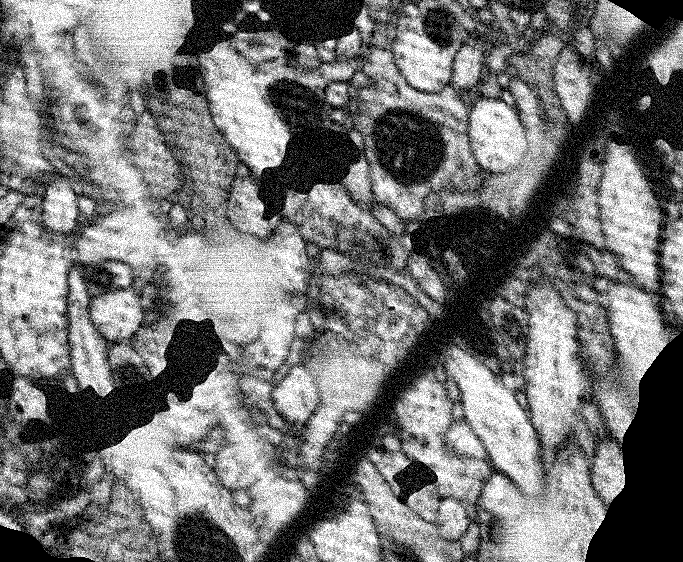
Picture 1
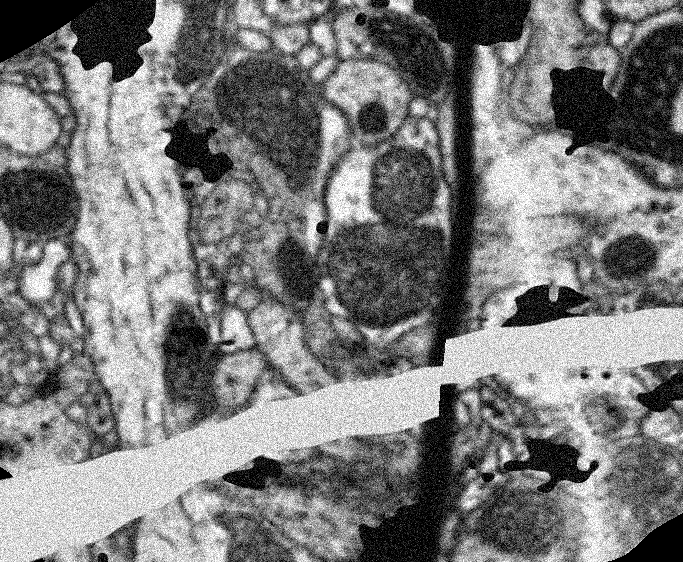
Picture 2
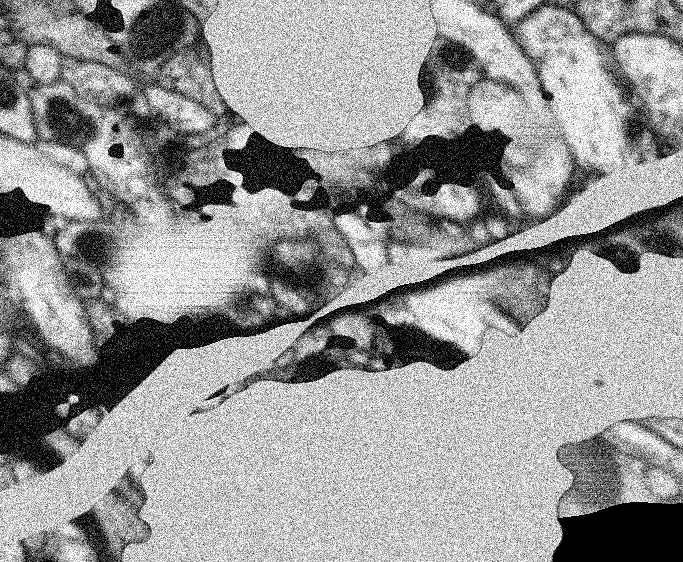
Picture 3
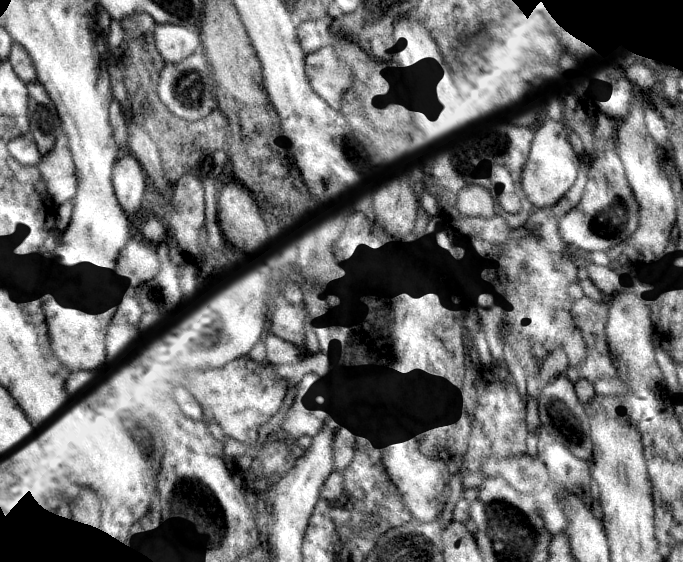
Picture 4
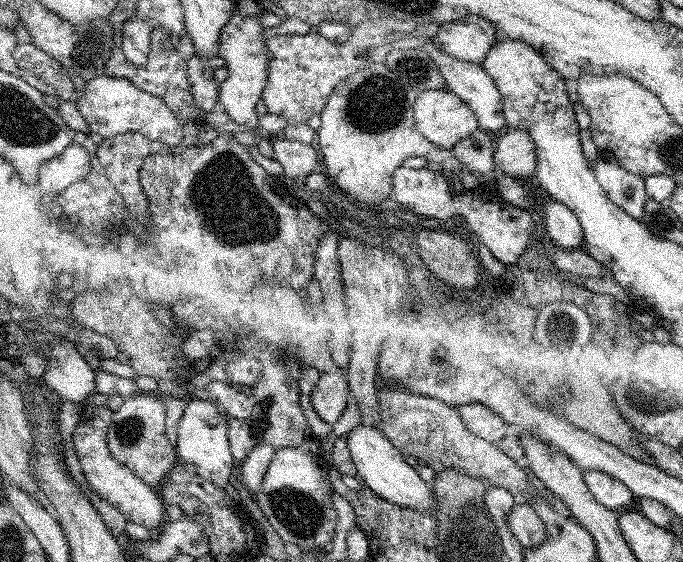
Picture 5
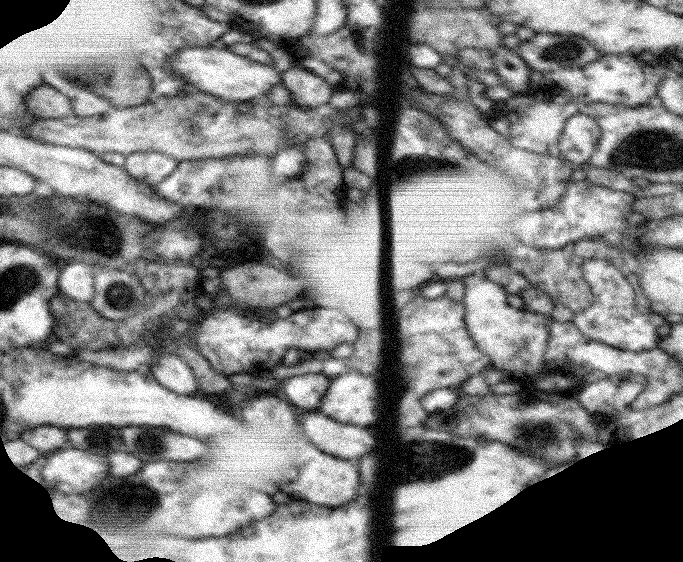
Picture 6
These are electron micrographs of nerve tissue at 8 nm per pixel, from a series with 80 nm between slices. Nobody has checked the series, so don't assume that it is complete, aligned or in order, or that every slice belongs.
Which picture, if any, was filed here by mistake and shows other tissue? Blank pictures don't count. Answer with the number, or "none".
2

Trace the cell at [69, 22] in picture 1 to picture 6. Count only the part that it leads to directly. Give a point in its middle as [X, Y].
[75, 283]

